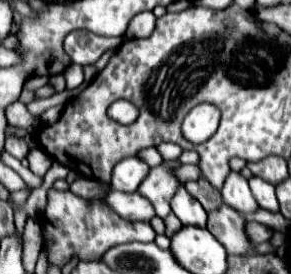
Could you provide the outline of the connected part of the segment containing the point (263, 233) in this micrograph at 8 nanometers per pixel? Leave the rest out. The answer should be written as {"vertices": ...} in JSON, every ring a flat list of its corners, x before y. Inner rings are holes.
{"vertices":[[251,221,251,223,247,223,247,235,249,235,249,239,257,245,257,243,265,243,265,241,269,241,271,235,273,235,273,229,269,229,269,227,261,225,261,223]]}

